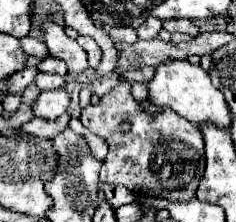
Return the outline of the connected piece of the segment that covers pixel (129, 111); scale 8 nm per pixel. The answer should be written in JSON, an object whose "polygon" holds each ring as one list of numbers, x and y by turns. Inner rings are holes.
{"polygon":[[120,81,100,99,98,105,84,107,80,121,86,129,106,139,110,145,100,171,100,183,124,185,136,197,188,201,196,195,206,163,202,133,174,111,160,109,158,113,148,113,132,97,130,81],[124,123,130,125,130,131,120,131]]}

